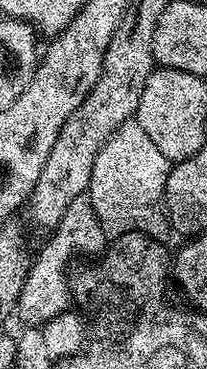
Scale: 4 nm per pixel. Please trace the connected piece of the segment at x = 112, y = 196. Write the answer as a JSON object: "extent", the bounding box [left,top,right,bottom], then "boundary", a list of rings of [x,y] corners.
{"extent":[88,118,171,241],"boundary":[[[137,118],[120,125],[120,129],[116,129],[116,133],[112,133],[112,137],[108,137],[104,149],[100,149],[100,157],[96,157],[96,165],[92,165],[92,181],[88,192],[92,209],[95,210],[95,215],[107,236],[117,237],[137,233],[162,241],[167,238],[166,234],[171,234],[167,212],[164,210],[166,182],[171,166],[171,160],[166,159],[164,153],[160,153],[160,149],[156,149],[152,137],[148,137],[148,133],[144,133]]]}

